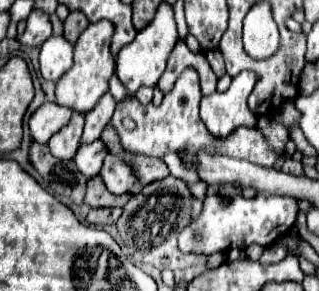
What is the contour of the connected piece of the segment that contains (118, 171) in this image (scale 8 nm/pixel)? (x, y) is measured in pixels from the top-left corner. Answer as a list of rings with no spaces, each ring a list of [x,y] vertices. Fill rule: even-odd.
[[[108,153],[108,157],[104,157],[104,165],[98,175],[102,177],[104,185],[108,187],[108,191],[112,195],[124,195],[124,193],[136,195],[136,193],[140,193],[140,189],[144,189],[144,185],[134,175],[134,169],[112,153]]]

